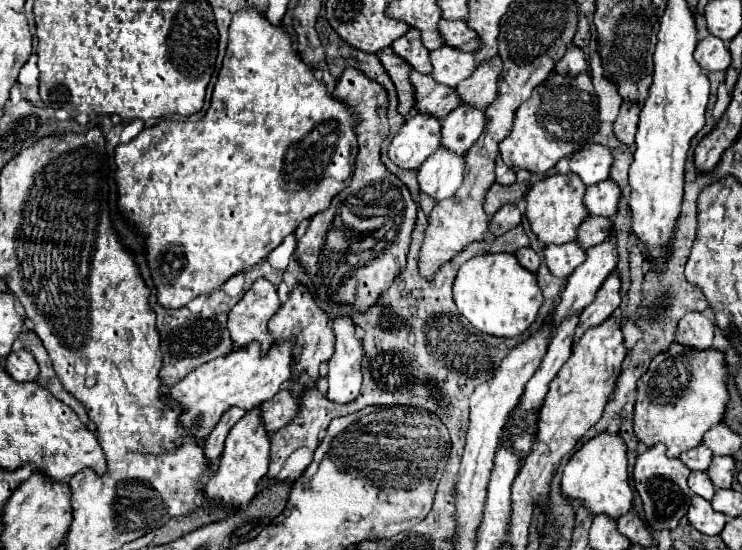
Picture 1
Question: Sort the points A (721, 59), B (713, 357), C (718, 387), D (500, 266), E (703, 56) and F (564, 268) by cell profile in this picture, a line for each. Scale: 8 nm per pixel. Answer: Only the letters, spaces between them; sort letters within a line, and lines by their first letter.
A E
B C
D
F

